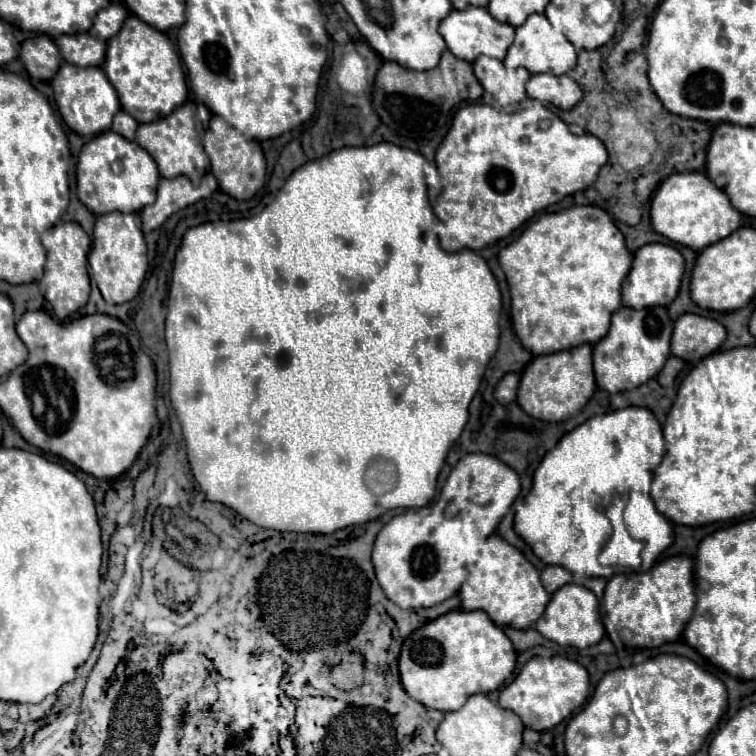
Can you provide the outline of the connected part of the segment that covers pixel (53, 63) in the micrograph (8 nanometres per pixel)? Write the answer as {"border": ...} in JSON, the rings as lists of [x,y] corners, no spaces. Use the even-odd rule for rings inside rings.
{"border":[[[37,35],[31,39],[25,39],[21,43],[21,61],[27,69],[27,73],[31,75],[31,79],[39,79],[39,81],[49,81],[61,63],[61,55],[59,49],[55,45],[55,41],[47,35]]]}

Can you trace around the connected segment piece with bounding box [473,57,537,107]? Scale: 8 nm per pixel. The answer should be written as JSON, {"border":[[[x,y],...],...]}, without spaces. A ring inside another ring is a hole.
{"border":[[[479,57],[479,59],[475,59],[473,61],[473,71],[475,71],[475,77],[477,77],[477,81],[481,83],[481,87],[501,105],[501,107],[509,107],[509,105],[515,105],[515,103],[519,103],[519,101],[523,101],[527,95],[525,95],[525,83],[527,83],[528,79],[532,74],[537,73],[529,73],[525,67],[517,67],[517,69],[507,69],[507,65],[503,63],[504,60],[493,59],[493,57]]]}

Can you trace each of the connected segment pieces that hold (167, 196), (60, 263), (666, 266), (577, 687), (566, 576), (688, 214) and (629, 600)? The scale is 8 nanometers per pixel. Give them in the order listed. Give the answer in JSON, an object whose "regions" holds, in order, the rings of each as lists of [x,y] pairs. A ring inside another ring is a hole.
{"regions":[[[[205,173],[199,185],[193,185],[193,181],[185,175],[161,179],[157,187],[157,201],[141,211],[143,233],[157,229],[169,215],[195,204],[203,197],[209,197],[217,189],[219,189],[217,179],[211,173]]],[[[63,221],[47,229],[41,237],[45,249],[47,249],[47,263],[45,263],[44,274],[38,282],[40,289],[45,289],[45,299],[51,303],[55,315],[59,319],[69,317],[71,313],[85,307],[89,299],[90,285],[94,281],[91,267],[89,267],[89,255],[93,249],[93,234],[87,235],[79,223]]],[[[649,243],[639,247],[633,257],[633,267],[623,283],[623,291],[621,291],[623,305],[633,309],[643,309],[651,305],[669,305],[679,291],[683,269],[685,269],[685,261],[675,247],[665,243]]],[[[533,657],[523,665],[519,675],[499,693],[499,705],[503,709],[515,711],[525,727],[533,731],[545,731],[559,725],[567,715],[583,705],[587,695],[589,675],[583,665],[565,657]]],[[[547,565],[541,573],[541,581],[543,581],[543,587],[547,589],[547,593],[555,593],[559,587],[567,585],[573,581],[571,573],[559,565]]],[[[685,171],[669,175],[657,189],[651,201],[651,225],[657,233],[667,237],[673,243],[687,245],[695,251],[721,241],[741,227],[743,215],[727,201],[723,189],[715,189],[711,179],[699,171]]],[[[685,555],[669,557],[655,563],[645,573],[617,573],[607,581],[600,612],[605,631],[616,648],[629,645],[637,647],[659,647],[663,643],[675,641],[685,623],[691,619],[695,607],[693,593],[693,559]]]]}

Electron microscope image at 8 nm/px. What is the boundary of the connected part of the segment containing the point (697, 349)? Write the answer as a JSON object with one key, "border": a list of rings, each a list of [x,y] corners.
{"border":[[[685,313],[675,321],[671,337],[671,353],[683,361],[697,363],[705,355],[717,351],[725,341],[725,327],[713,319]]]}

